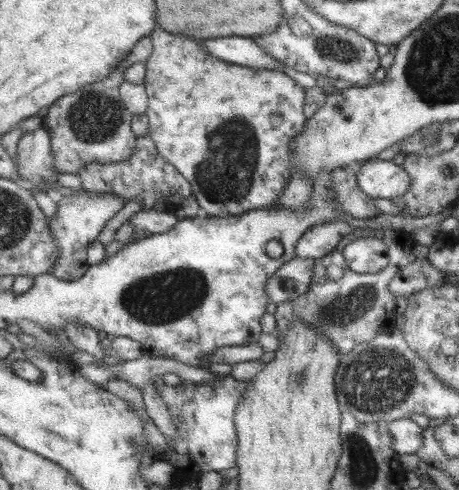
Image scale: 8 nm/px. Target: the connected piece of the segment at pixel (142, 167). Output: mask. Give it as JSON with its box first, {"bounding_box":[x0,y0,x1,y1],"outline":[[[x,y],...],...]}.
{"bounding_box":[80,134,195,209],"outline":[[[151,134],[139,138],[140,147],[130,160],[119,163],[90,163],[80,169],[80,176],[84,178],[84,188],[92,194],[112,194],[124,198],[126,201],[144,201],[144,209],[156,208],[159,203],[183,207],[184,202],[195,196],[194,186],[183,172],[176,168],[163,153],[159,151]]]}

